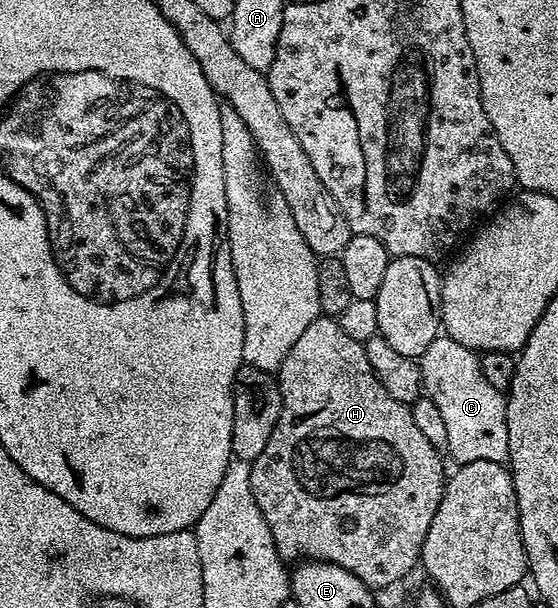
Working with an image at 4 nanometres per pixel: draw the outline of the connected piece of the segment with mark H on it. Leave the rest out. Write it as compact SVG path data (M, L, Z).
M331 316L316 317L314 323L310 323L306 331L302 331L302 336L294 342L294 347L290 347L290 355L286 355L286 359L279 367L278 380L282 395L282 411L278 415L278 423L274 431L270 431L270 440L266 443L262 455L258 455L258 459L251 462L252 470L250 471L250 487L254 491L258 511L262 511L270 527L270 535L274 539L274 547L278 555L286 563L311 559L329 561L338 567L346 567L346 571L358 575L358 579L362 579L362 583L366 583L373 591L388 589L391 585L398 584L412 568L420 565L420 552L422 543L426 539L426 531L430 531L434 511L438 511L438 503L442 503L446 469L444 473L444 465L440 462L441 450L433 447L426 440L426 435L422 435L422 430L414 423L411 408L398 403L398 399L391 397L386 392L386 387L378 383L378 375L374 375L374 367L370 367L370 359L366 359L363 344L350 339L350 335L342 331L339 320Z

